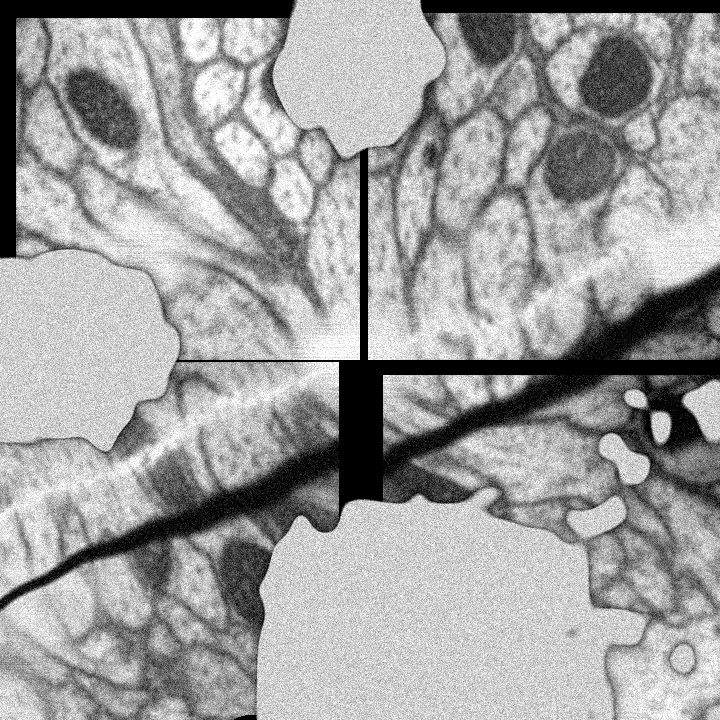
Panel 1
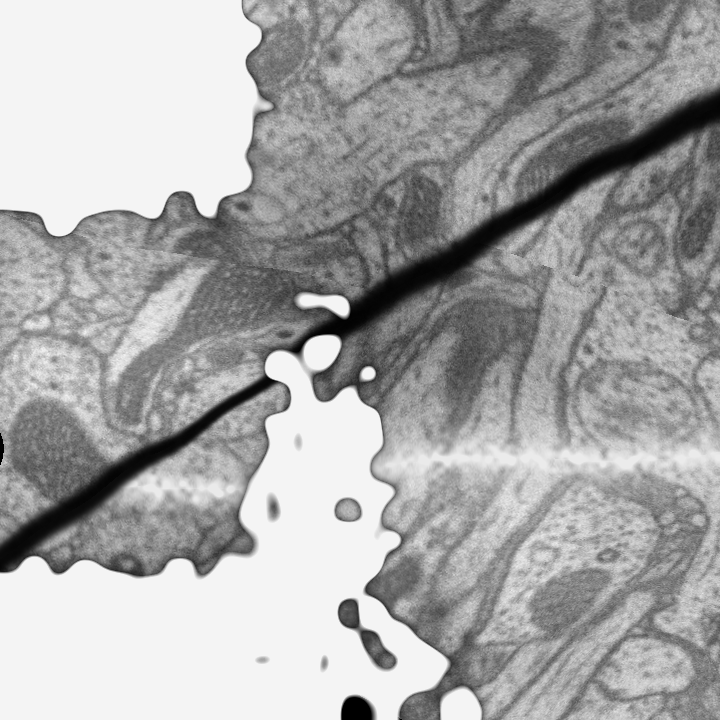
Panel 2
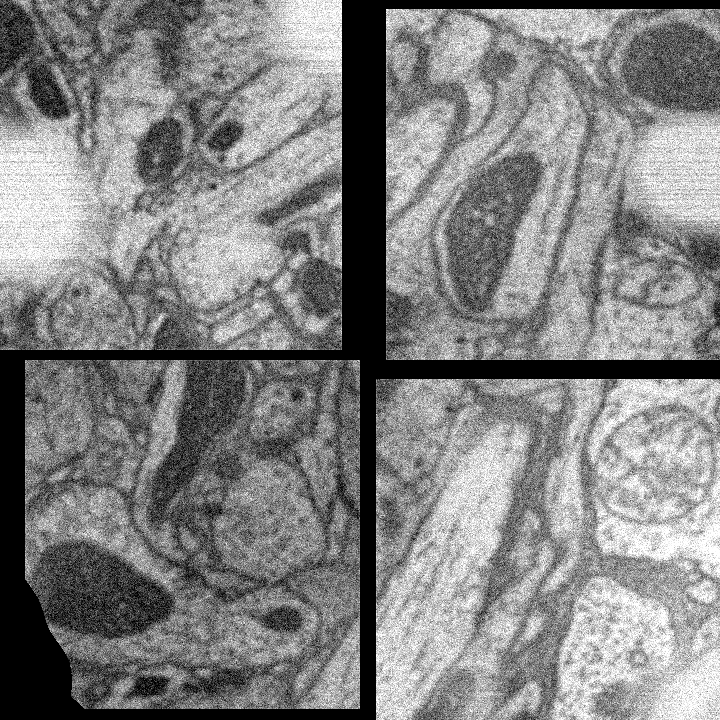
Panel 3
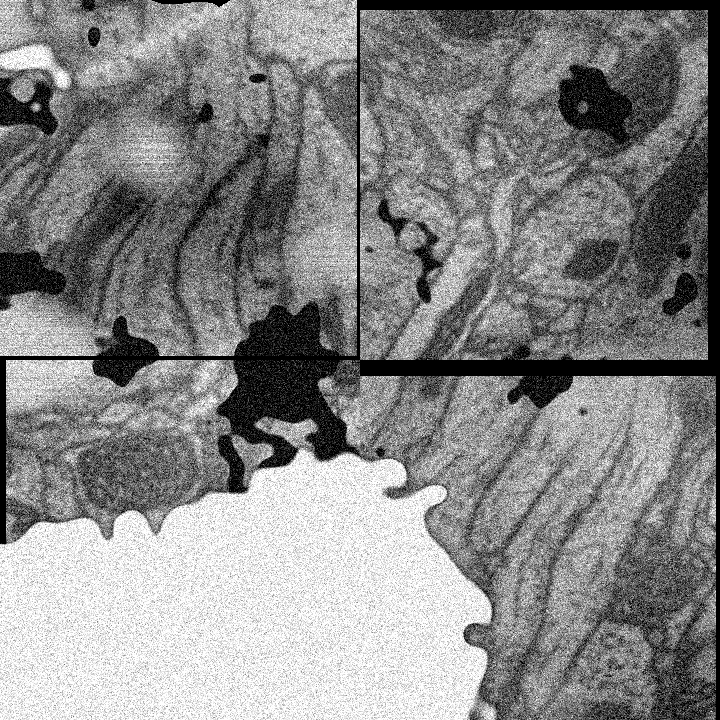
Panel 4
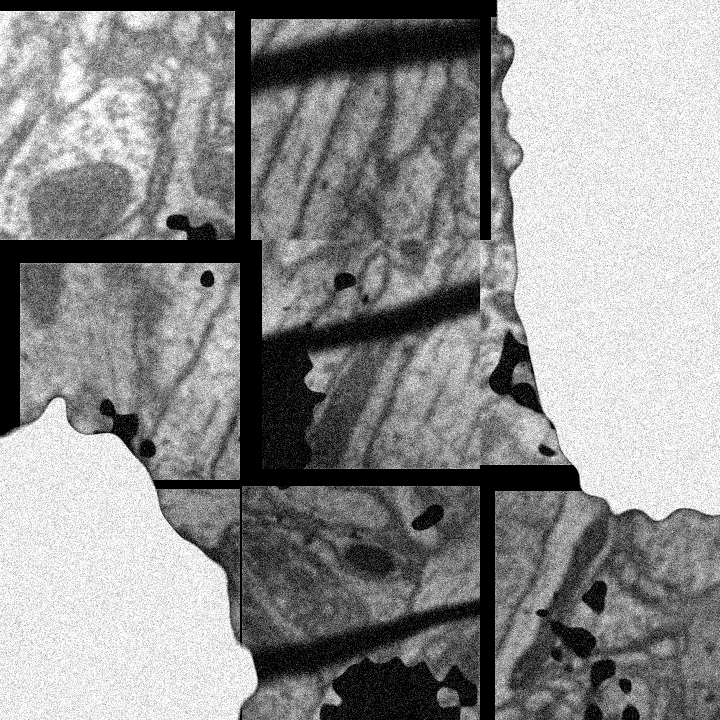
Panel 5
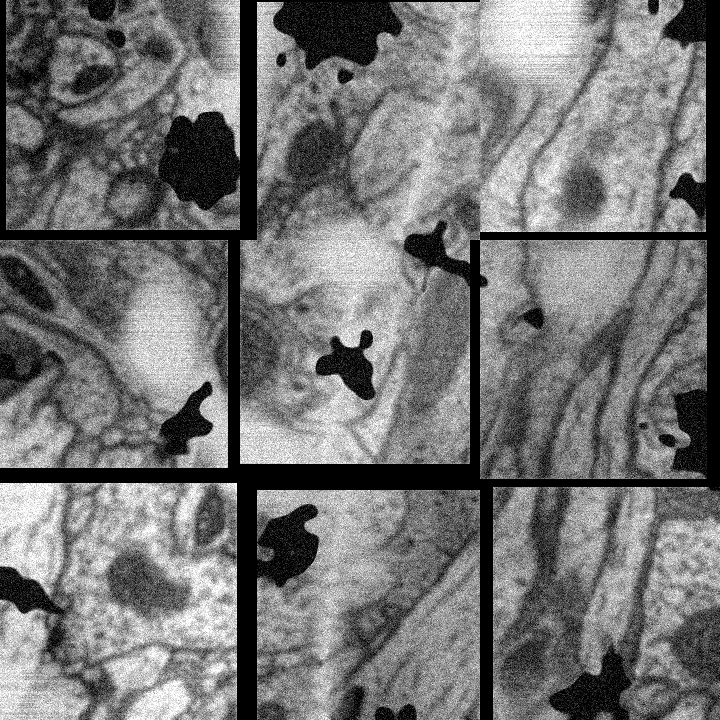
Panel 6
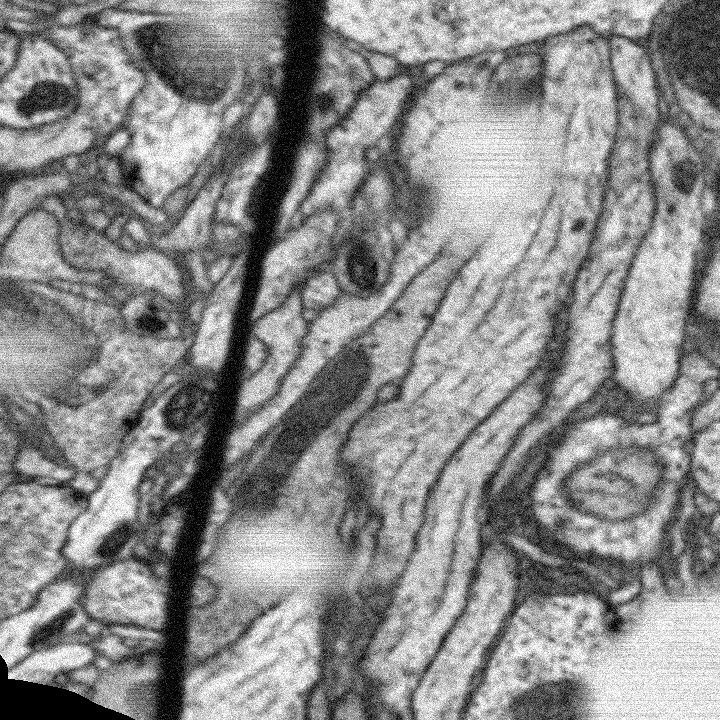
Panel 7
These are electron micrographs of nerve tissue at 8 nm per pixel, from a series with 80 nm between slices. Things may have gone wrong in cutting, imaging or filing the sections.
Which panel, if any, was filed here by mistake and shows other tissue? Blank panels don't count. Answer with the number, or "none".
1

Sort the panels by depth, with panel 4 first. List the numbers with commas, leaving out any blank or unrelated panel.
4, 5, 7, 6, 2, 3

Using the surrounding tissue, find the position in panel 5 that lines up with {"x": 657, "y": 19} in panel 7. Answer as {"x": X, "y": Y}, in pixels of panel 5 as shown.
{"x": 226, "y": 541}

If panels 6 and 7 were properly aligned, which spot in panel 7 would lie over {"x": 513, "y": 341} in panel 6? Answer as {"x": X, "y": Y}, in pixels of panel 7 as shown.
{"x": 396, "y": 401}

